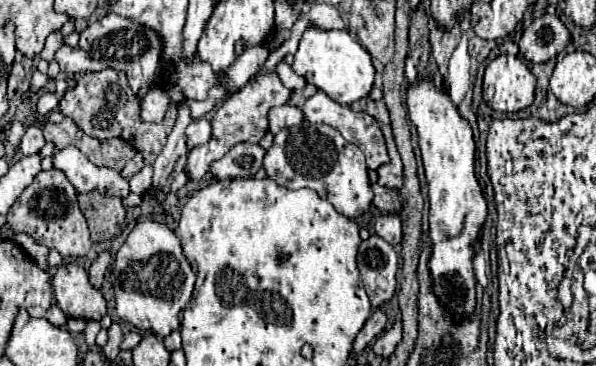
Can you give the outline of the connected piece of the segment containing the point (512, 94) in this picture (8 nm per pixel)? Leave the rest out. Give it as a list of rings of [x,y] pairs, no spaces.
[[[499,55],[485,69],[483,99],[499,113],[517,113],[533,103],[535,77],[519,57]]]

